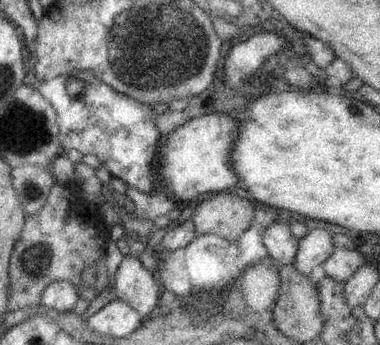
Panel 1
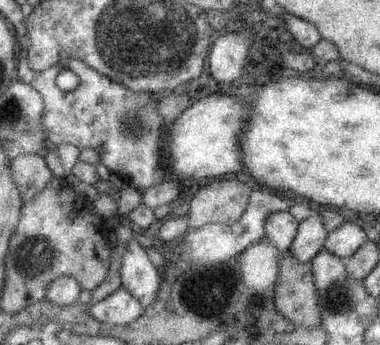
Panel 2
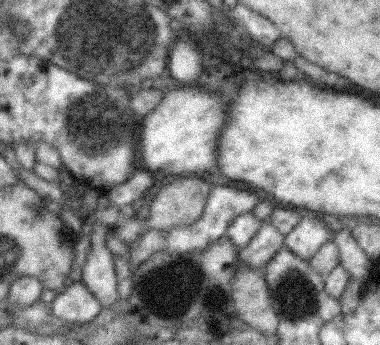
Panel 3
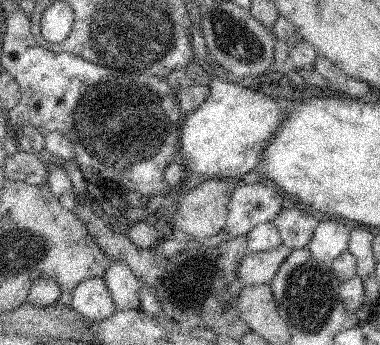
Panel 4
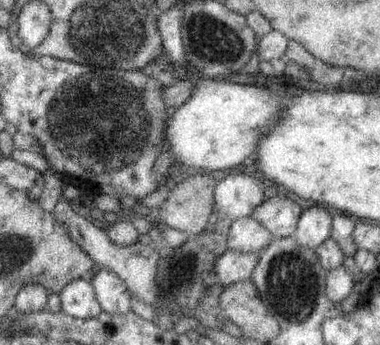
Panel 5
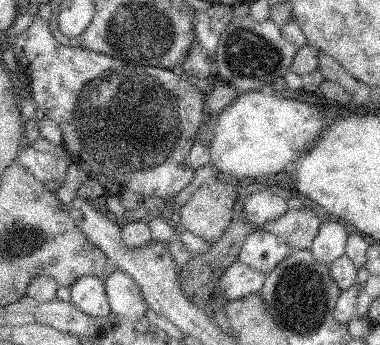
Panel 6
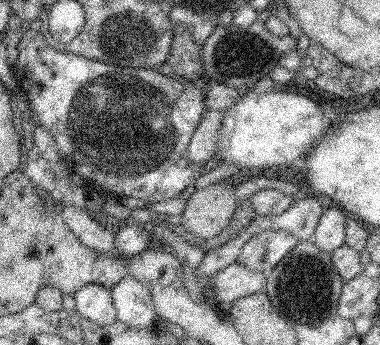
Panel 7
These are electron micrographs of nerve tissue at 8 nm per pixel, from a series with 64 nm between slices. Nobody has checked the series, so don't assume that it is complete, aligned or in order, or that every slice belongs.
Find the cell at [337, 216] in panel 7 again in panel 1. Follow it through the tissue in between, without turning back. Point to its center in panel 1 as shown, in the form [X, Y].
[344, 264]

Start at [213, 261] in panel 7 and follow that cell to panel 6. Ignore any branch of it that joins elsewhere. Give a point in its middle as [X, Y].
[299, 227]

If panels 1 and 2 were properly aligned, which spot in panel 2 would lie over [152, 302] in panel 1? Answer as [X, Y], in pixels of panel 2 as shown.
[153, 291]

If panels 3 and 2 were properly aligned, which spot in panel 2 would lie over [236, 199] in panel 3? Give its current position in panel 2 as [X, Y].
[276, 200]

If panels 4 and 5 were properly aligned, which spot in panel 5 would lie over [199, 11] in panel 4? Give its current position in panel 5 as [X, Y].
[172, 7]

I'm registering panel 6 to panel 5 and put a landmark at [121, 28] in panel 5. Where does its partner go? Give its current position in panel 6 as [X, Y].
[158, 28]

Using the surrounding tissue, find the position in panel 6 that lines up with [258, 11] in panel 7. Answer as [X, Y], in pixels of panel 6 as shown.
[270, 15]

